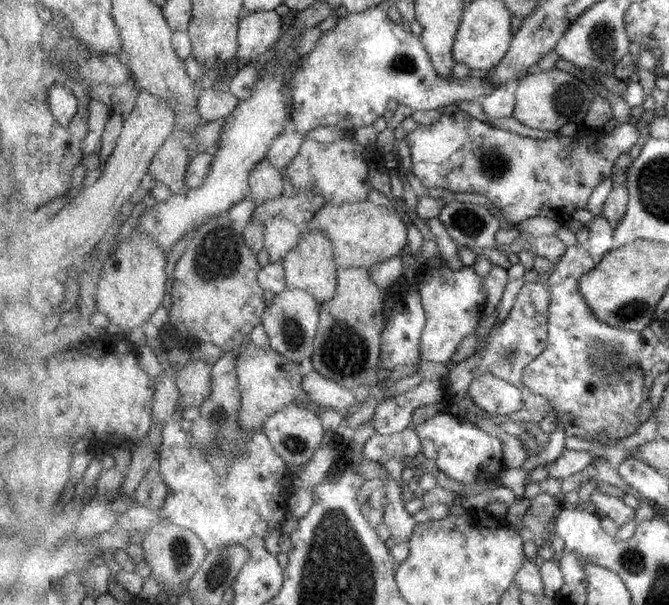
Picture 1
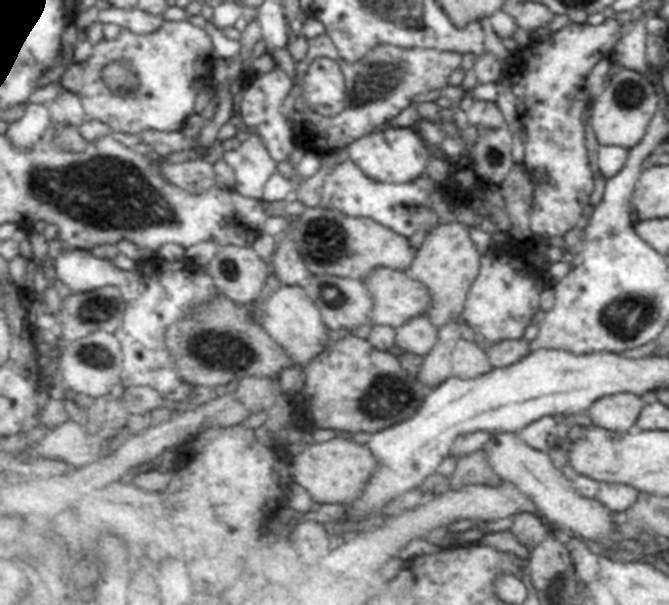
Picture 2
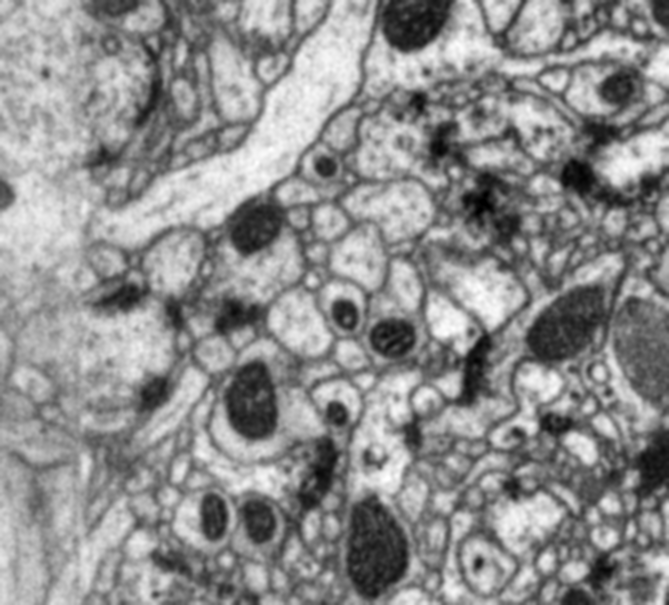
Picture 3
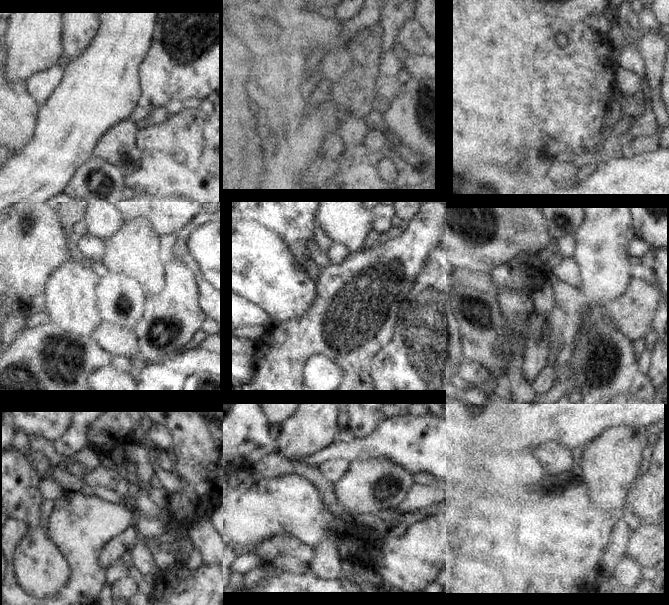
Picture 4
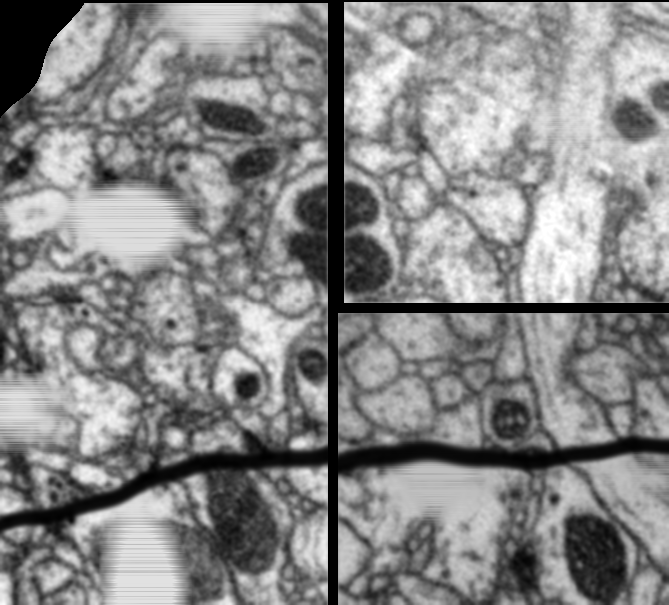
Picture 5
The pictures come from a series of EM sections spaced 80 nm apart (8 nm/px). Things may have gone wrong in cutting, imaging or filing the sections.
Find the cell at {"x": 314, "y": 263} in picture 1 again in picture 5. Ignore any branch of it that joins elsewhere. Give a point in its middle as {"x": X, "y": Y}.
{"x": 406, "y": 406}

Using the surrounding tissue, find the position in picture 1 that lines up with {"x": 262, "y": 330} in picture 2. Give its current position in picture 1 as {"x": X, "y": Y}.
{"x": 246, "y": 400}

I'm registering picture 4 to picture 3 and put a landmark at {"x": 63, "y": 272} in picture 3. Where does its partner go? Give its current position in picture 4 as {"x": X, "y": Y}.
{"x": 503, "y": 461}

